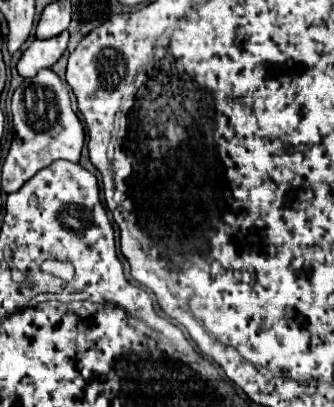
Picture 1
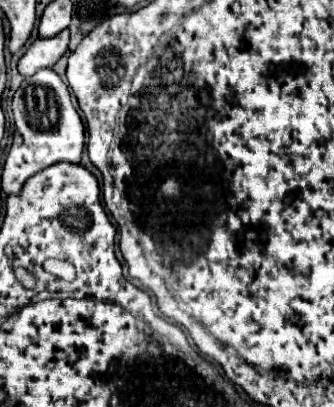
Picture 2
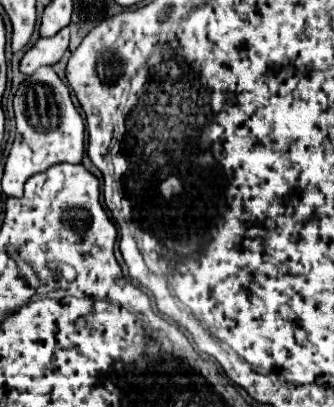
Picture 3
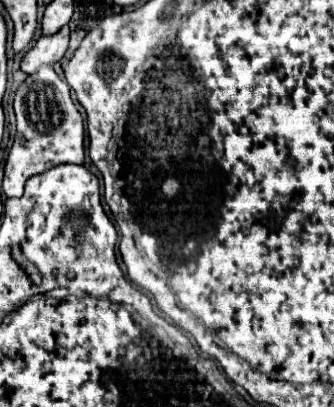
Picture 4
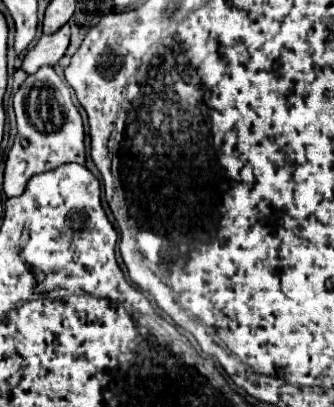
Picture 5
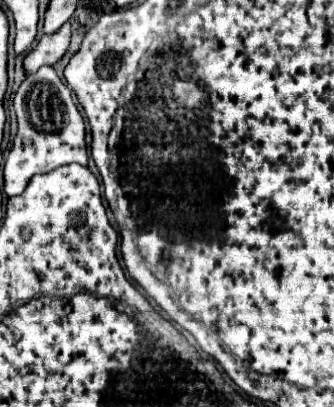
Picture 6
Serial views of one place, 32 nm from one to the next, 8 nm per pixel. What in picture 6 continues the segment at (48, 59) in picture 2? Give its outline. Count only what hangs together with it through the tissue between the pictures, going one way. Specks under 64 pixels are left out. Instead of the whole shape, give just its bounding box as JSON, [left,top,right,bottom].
[24,22,70,74]

